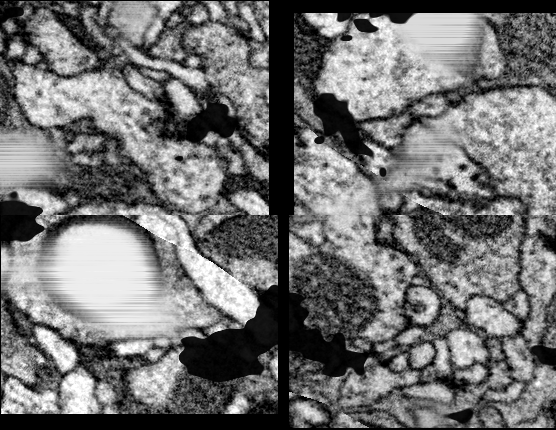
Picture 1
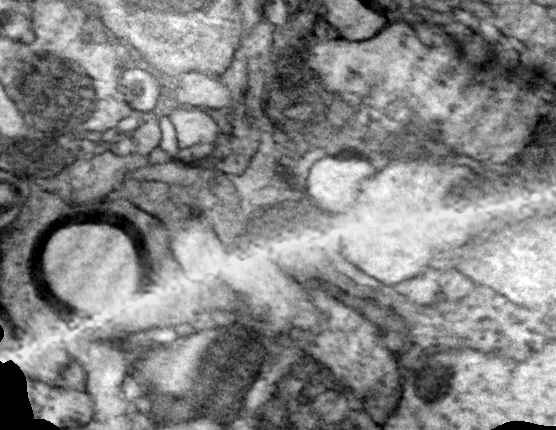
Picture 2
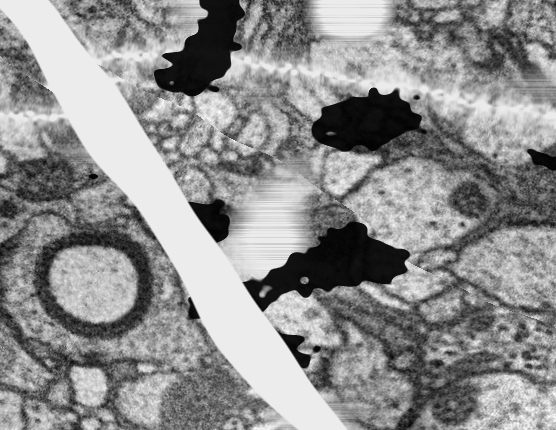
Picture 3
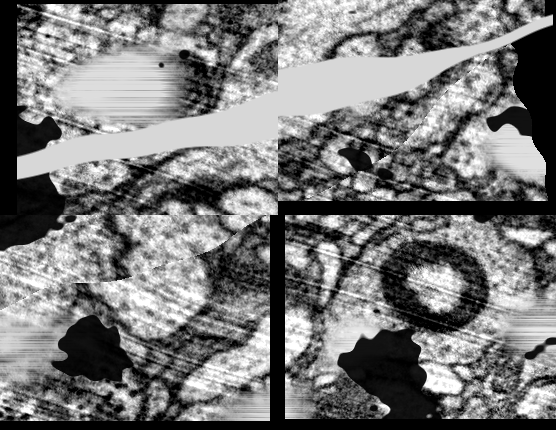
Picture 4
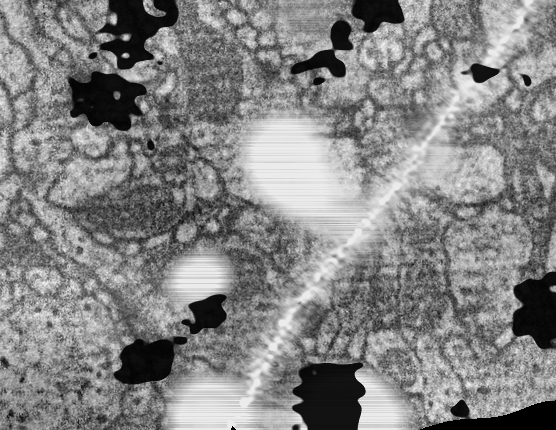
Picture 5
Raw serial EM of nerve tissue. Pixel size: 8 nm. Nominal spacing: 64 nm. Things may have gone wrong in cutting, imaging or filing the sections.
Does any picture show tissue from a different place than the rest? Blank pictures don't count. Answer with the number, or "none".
5

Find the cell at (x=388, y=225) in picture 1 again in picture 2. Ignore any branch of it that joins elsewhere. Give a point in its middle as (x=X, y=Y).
(x=94, y=31)

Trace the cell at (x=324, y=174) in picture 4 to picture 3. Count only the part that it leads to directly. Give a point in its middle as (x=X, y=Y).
(x=254, y=133)

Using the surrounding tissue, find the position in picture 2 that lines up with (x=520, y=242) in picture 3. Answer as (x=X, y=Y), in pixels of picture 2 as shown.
(x=524, y=232)

